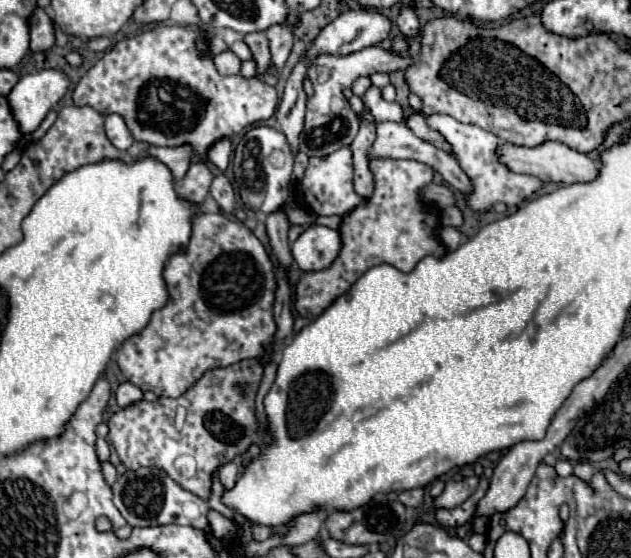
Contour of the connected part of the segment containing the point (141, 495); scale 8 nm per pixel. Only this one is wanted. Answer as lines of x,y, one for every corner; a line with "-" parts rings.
140,467
136,471
126,471
112,485
114,505
118,507
118,511
124,515
124,519
132,527
136,527
136,525
138,527
152,527
152,525
176,523
176,525
192,525
192,527
202,529
202,531
210,531
210,525
208,525
208,513
210,511
218,511
228,519
230,517
238,519
238,515
234,515
234,511
230,511
218,499
218,495
222,495
222,483
220,483
220,471
218,469
212,471
212,475
210,475
210,489
212,489
212,497
208,501
204,501
202,497
182,489
174,479
170,479
166,475
166,471
156,469
156,467

